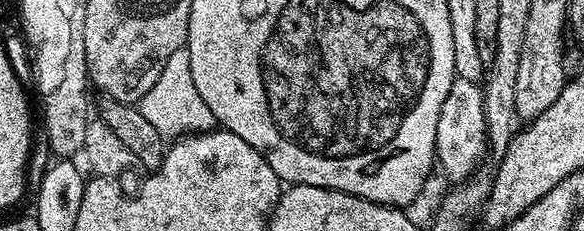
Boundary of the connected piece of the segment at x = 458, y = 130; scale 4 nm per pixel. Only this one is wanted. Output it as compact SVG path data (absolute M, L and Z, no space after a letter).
M456 76L451 83L451 91L447 91L447 99L443 99L443 111L439 111L439 127L435 127L435 147L437 148L435 161L439 169L442 169L450 177L450 182L460 183L469 180L478 168L477 160L480 159L481 153L483 157L486 152L484 98L482 86L478 82Z

